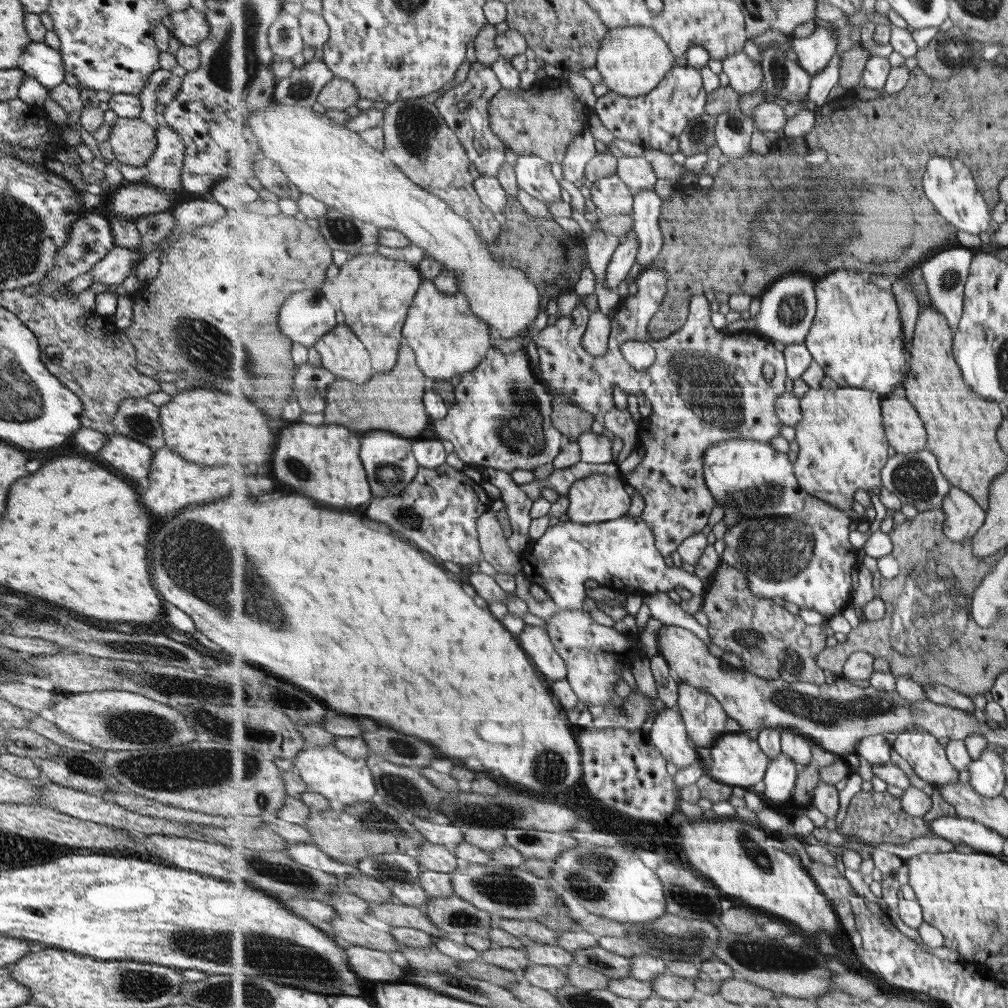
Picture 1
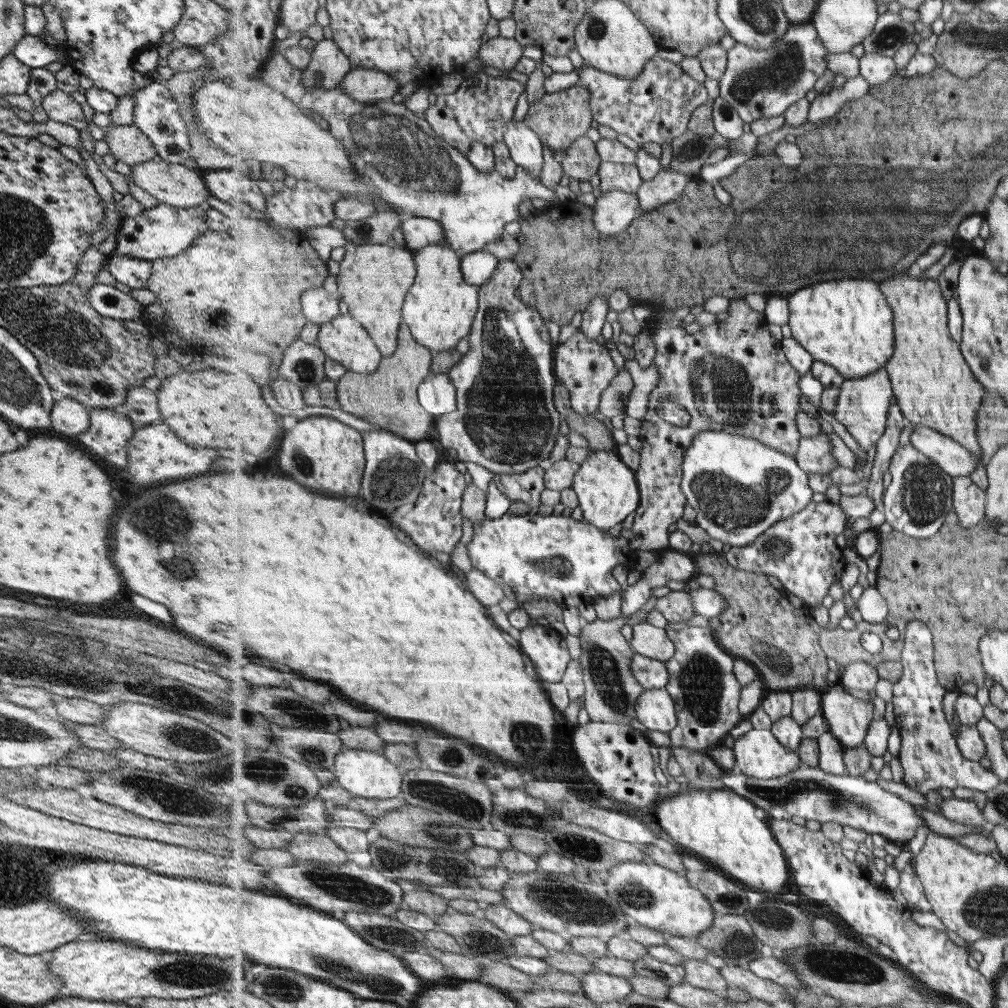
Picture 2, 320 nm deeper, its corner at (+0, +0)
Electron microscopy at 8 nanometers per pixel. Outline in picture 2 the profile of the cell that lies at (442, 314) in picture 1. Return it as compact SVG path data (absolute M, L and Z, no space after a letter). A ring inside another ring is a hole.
M436 244L414 252L418 276L408 292L405 300L405 322L412 330L412 336L425 348L439 353L445 350L453 350L465 336L470 336L476 314L480 309L480 286L469 283L464 278L462 270L463 256L454 248Z

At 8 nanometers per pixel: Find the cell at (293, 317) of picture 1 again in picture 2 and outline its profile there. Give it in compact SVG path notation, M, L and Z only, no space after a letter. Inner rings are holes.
M323 287L312 288L302 294L302 310L308 322L321 326L340 315L339 301L338 295L327 292Z

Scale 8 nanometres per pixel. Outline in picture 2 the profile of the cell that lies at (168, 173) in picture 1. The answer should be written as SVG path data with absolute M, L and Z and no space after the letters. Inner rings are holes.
M156 82L141 87L132 95L132 122L151 141L157 159L166 163L182 164L190 156L188 133L178 113L178 106L165 87Z

